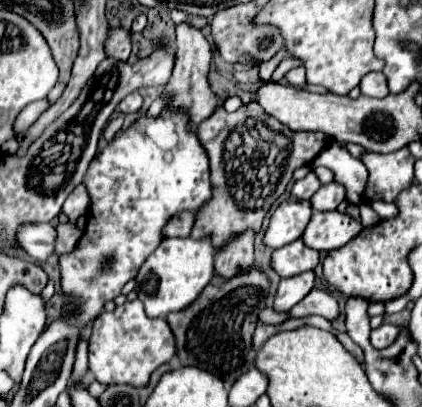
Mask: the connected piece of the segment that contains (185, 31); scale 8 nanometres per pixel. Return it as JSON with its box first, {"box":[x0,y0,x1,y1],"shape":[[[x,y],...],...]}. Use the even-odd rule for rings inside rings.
{"box":[165,24,223,128],"shape":[[[179,24],[177,26],[177,66],[173,68],[173,78],[169,80],[165,92],[173,94],[173,108],[185,108],[191,116],[191,128],[205,118],[209,118],[217,108],[223,106],[223,98],[219,98],[207,84],[207,74],[209,74],[209,62],[211,62],[211,46],[203,38],[203,34],[189,24]]]}

